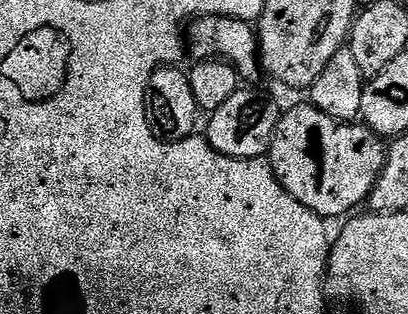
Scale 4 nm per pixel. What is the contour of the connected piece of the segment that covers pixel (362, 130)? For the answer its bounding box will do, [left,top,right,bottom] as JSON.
[269,105,388,217]

